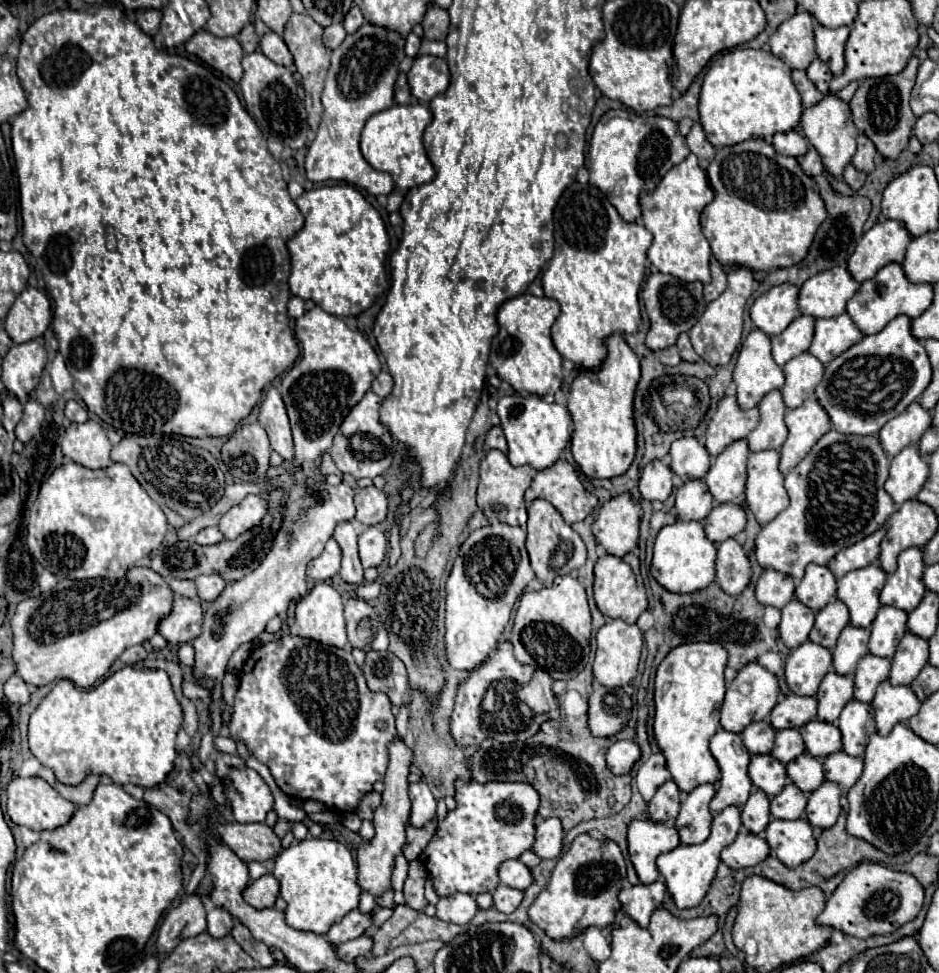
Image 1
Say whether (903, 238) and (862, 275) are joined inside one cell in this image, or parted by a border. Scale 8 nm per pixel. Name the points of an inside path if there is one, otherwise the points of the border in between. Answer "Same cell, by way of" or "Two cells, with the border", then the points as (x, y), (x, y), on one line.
Same cell, by way of (882, 259)

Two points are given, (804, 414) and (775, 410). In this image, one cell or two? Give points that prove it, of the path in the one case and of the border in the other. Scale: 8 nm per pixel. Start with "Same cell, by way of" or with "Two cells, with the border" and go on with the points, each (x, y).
Two cells, with the border (780, 450), (783, 446), (783, 443), (785, 443), (788, 437), (788, 427), (785, 423), (785, 415), (787, 414), (788, 409)

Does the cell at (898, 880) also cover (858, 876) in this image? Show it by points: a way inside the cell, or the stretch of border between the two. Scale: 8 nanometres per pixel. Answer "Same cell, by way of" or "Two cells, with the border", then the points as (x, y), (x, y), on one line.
Same cell, by way of (878, 877)

